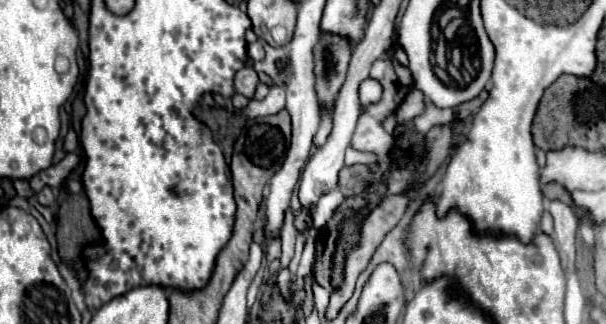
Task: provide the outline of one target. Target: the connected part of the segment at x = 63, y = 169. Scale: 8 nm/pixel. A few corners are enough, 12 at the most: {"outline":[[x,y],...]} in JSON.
{"outline":[[76,152],[30,178],[34,192],[58,188],[78,164]]}

